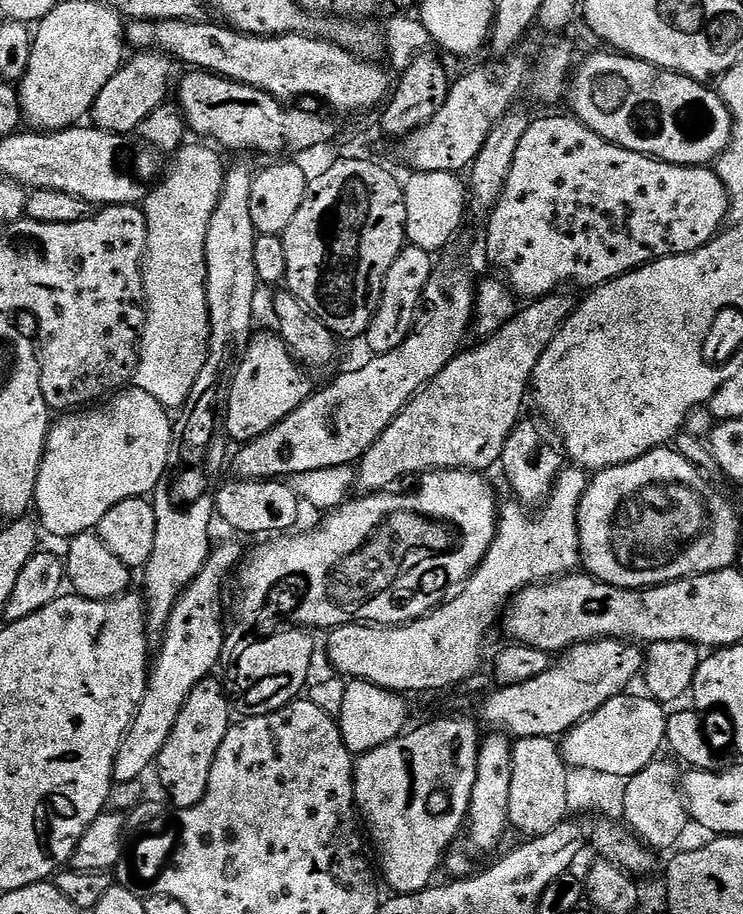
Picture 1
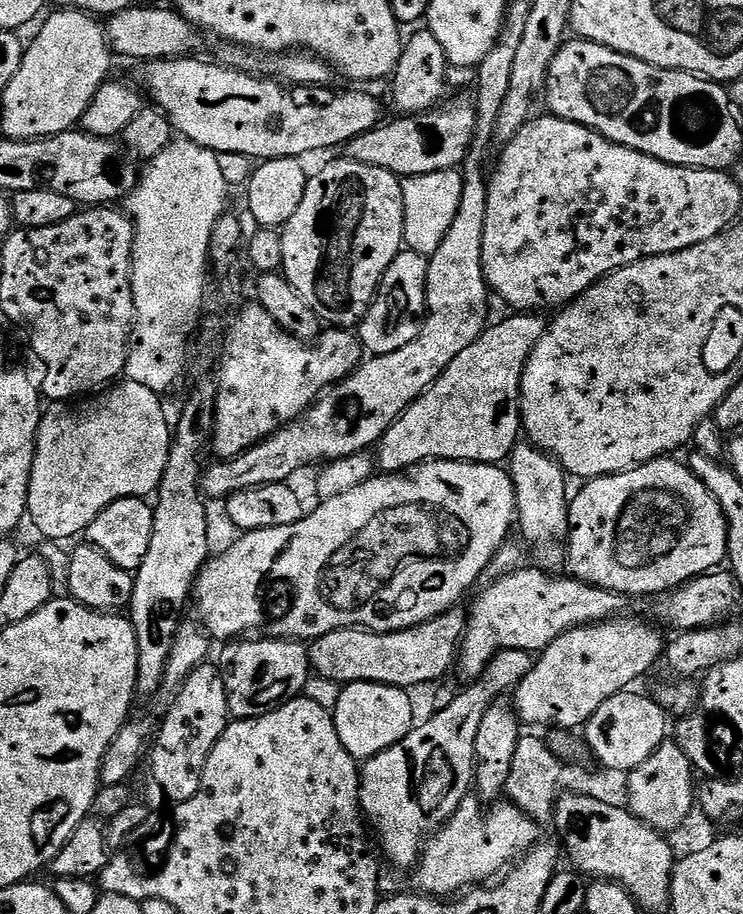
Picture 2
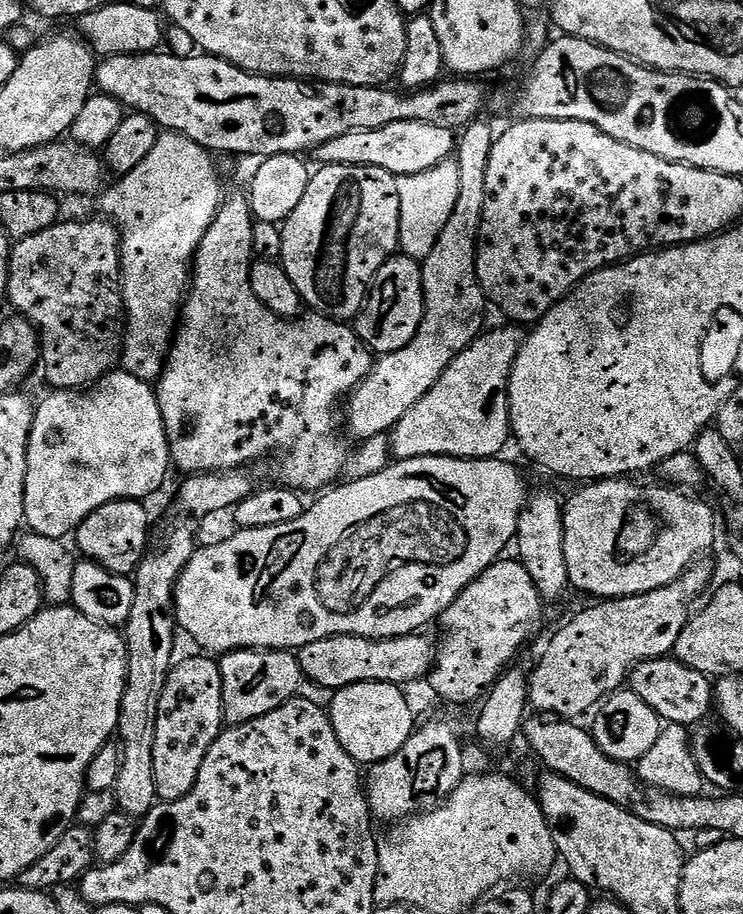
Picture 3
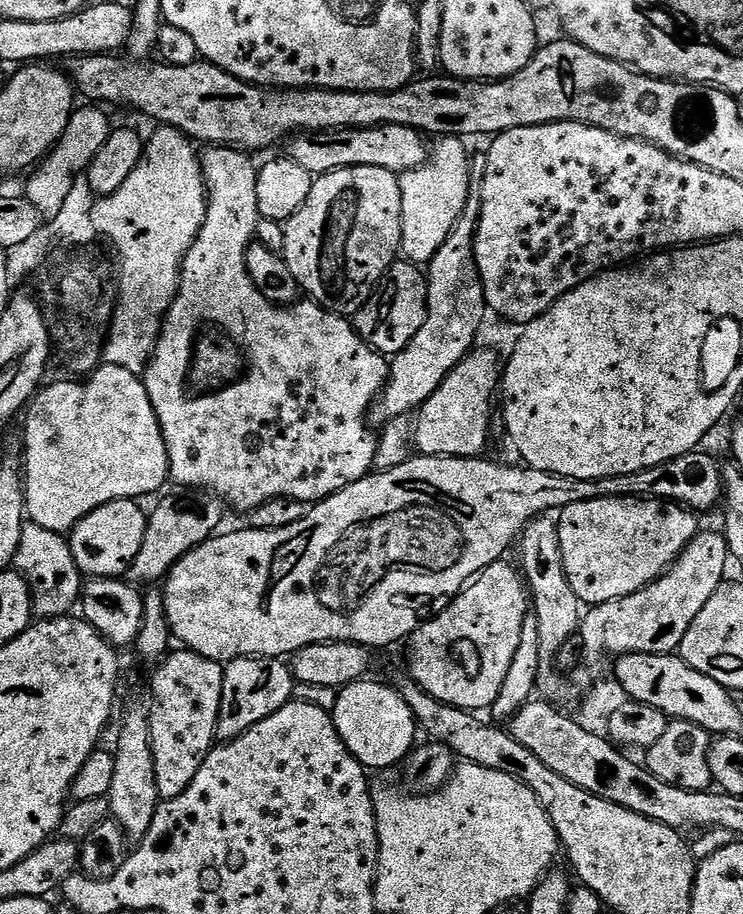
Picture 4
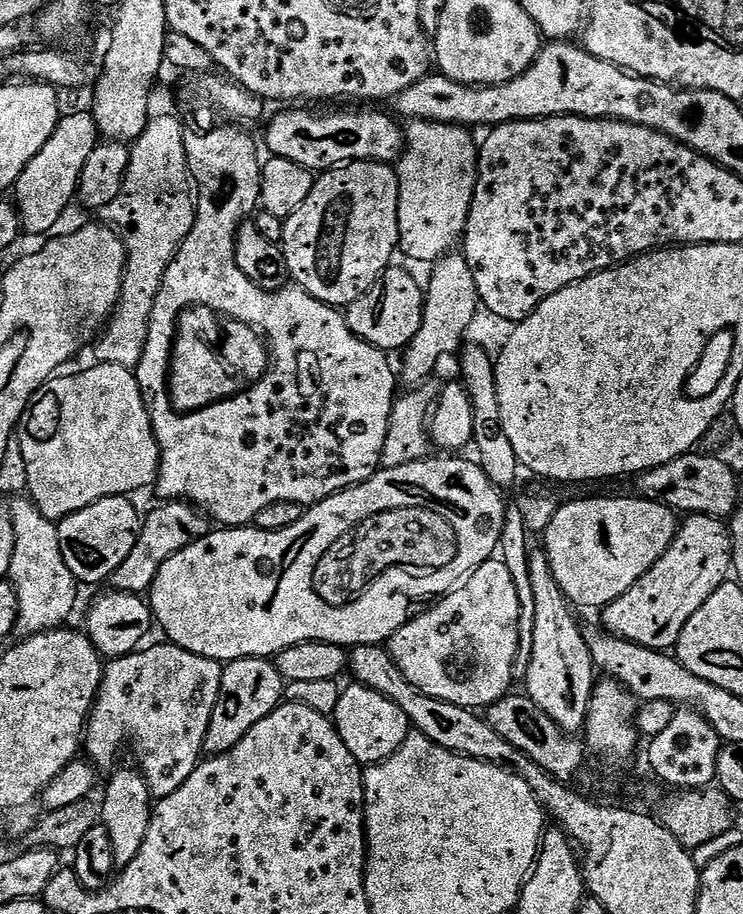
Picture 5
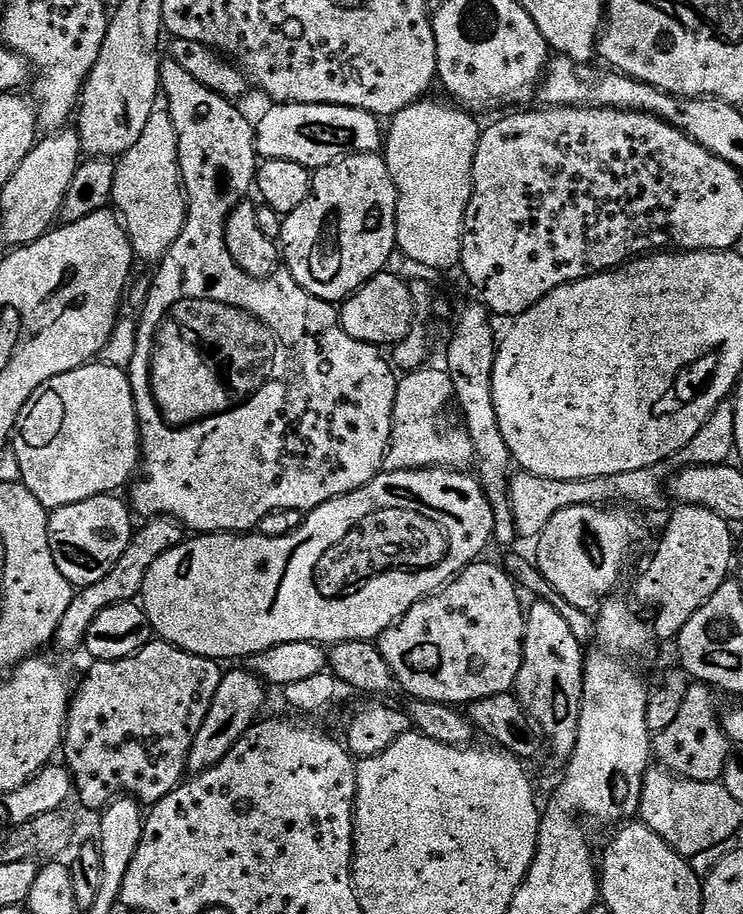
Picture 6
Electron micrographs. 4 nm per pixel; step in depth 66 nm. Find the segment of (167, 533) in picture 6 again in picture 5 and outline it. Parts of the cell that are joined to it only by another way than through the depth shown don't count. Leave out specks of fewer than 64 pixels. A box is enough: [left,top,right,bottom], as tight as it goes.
[107,500,210,593]

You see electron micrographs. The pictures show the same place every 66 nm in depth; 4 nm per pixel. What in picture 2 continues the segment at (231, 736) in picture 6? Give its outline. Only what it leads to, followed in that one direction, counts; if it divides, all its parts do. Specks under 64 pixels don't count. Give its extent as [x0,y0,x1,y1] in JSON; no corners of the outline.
[218,638,310,720]

